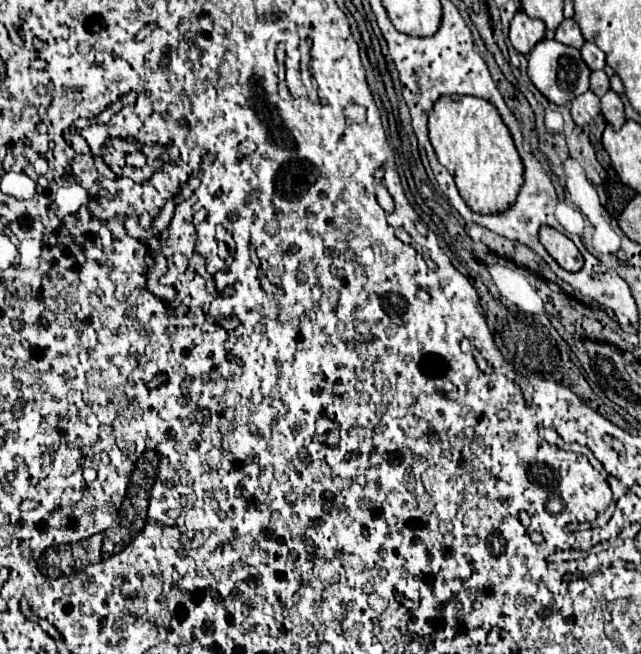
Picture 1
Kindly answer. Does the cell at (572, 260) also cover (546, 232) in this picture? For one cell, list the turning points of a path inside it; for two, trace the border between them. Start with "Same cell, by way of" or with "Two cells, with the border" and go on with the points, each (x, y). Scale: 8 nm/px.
Same cell, by way of (571, 261)

